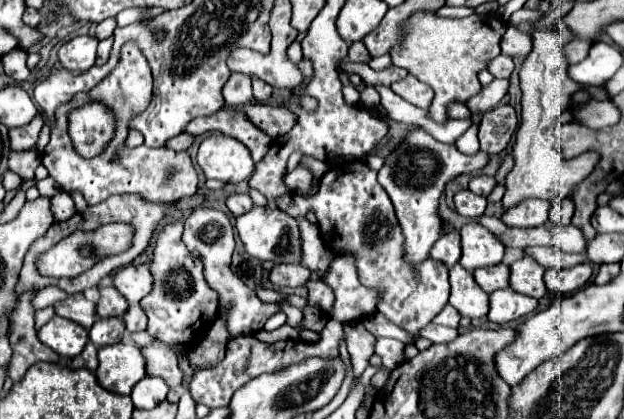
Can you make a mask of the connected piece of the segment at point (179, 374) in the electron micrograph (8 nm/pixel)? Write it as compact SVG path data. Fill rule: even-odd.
M181 221L165 225L159 233L151 263L153 289L141 299L141 309L149 317L145 331L155 339L155 343L141 347L141 355L145 357L145 373L165 379L171 389L177 389L183 379L183 371L179 369L179 353L175 349L179 345L191 345L193 339L199 337L195 333L209 327L211 321L217 319L219 311L219 295L207 285L203 277L203 263L185 249L181 233Z

